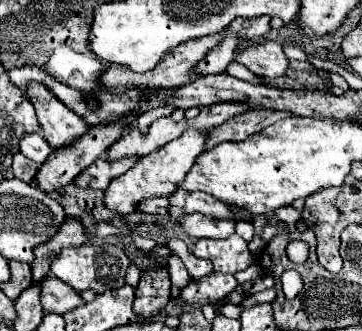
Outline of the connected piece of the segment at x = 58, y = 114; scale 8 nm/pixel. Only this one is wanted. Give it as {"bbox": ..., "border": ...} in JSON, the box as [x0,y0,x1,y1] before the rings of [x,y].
{"bbox":[23,82,89,148],"border":[[[31,82],[23,96],[35,106],[37,120],[43,128],[43,138],[51,148],[67,146],[89,130],[89,124],[67,108],[47,86]]]}

